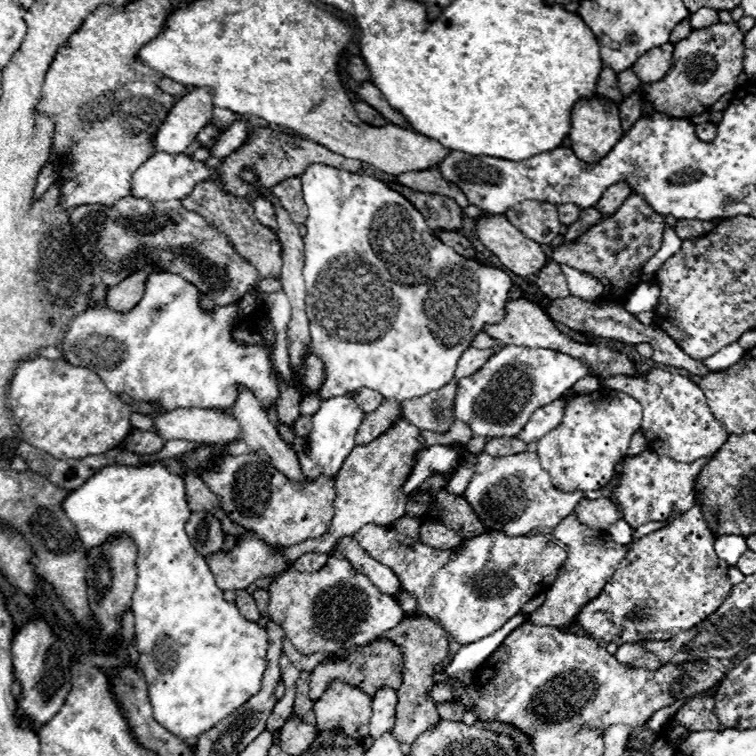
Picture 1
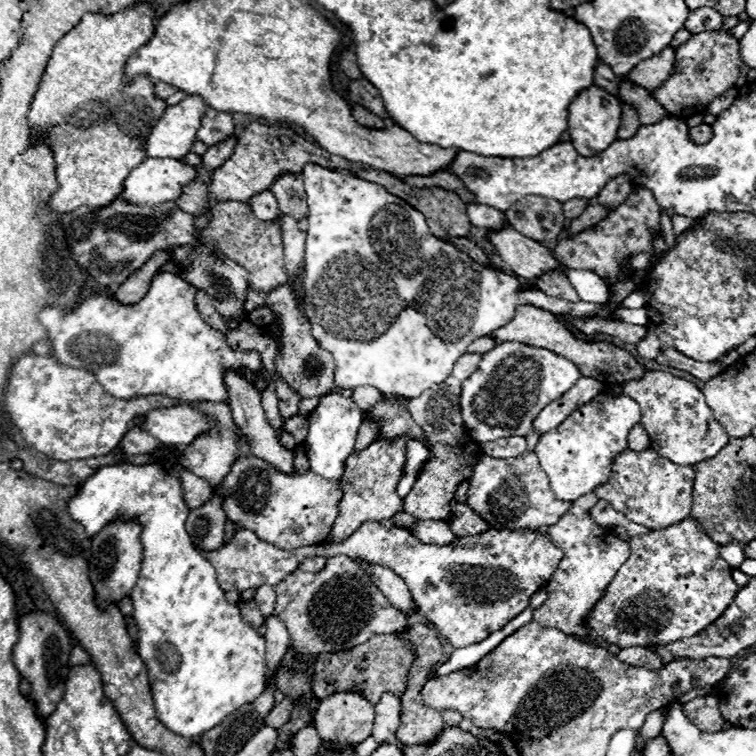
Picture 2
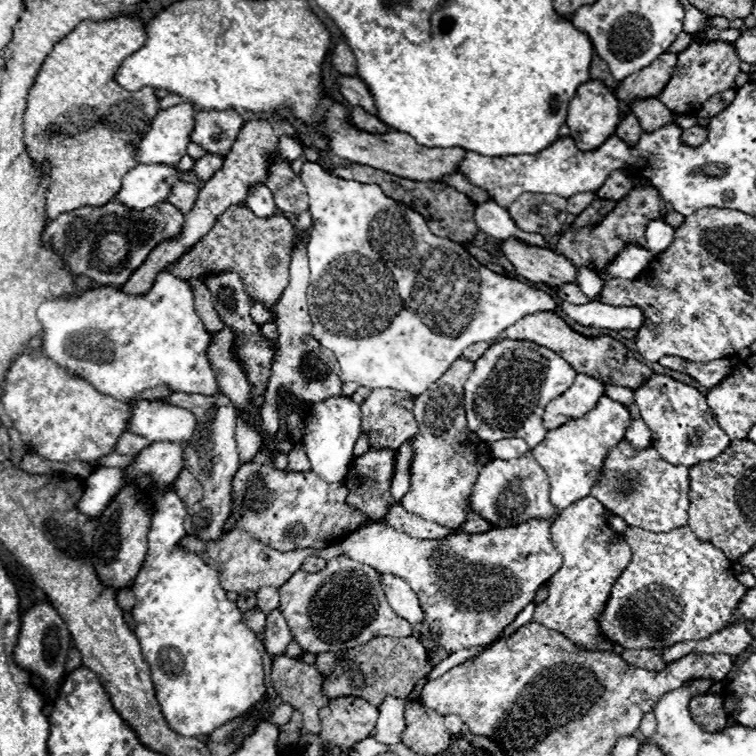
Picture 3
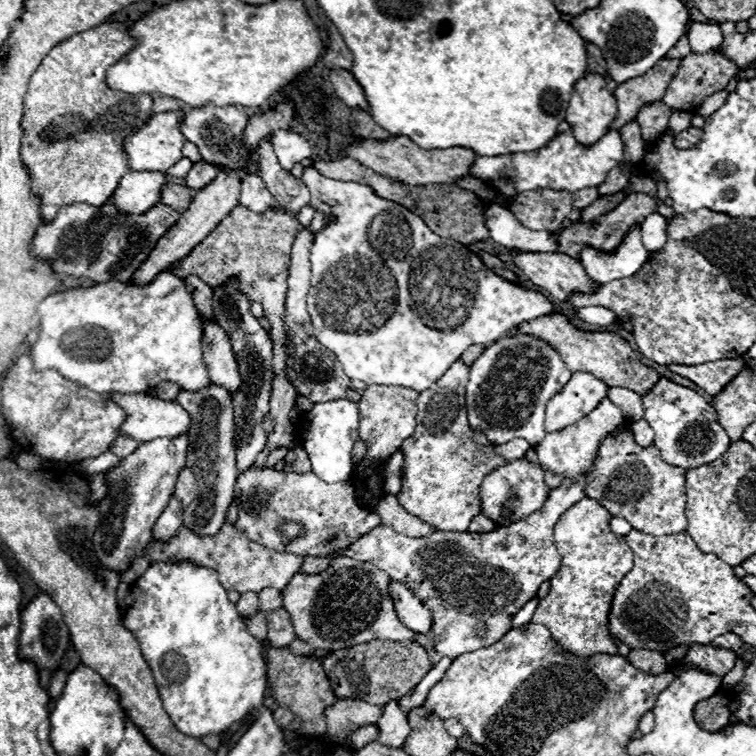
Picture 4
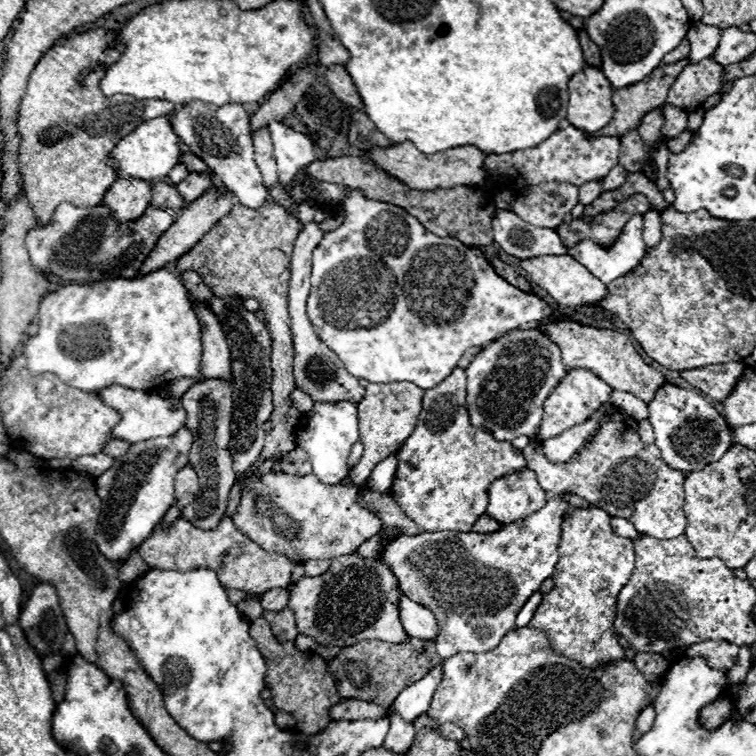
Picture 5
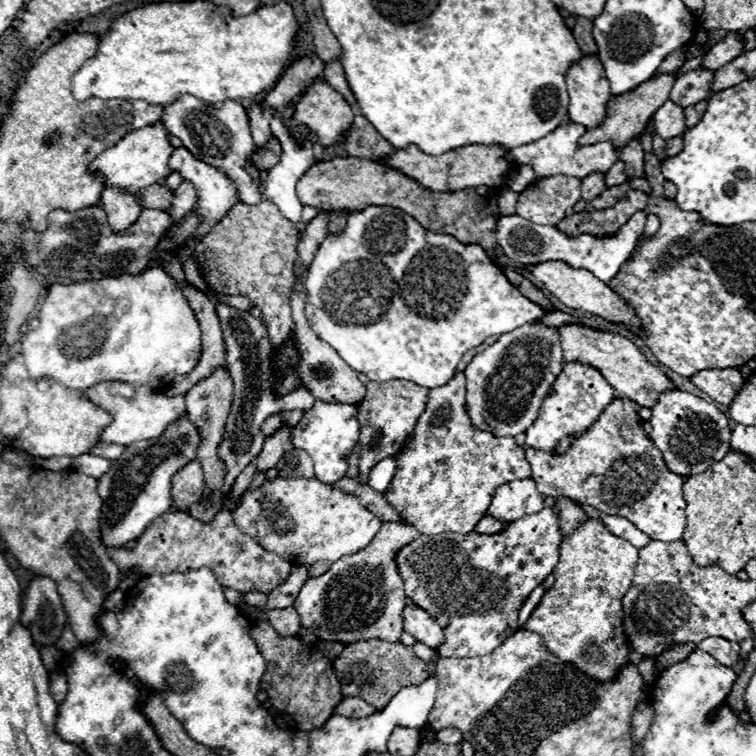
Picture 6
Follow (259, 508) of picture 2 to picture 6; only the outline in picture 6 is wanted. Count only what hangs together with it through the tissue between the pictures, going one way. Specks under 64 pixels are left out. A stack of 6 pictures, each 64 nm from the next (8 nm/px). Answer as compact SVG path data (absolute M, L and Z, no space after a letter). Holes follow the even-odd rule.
M274 478L256 490L248 488L240 506L232 510L232 518L244 534L292 566L308 566L316 560L336 562L346 554L366 548L382 526L372 512L360 506L358 498L334 490L316 478Z

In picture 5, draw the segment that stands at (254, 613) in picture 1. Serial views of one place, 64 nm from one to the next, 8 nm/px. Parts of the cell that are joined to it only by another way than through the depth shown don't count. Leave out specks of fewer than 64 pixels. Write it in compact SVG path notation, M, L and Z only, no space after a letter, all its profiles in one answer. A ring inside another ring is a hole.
M260 616L256 620L250 622L250 636L256 640L258 650L262 652L268 670L266 670L266 688L272 692L272 702L278 710L286 710L296 718L298 730L312 736L318 734L320 730L324 730L330 722L328 716L328 708L334 706L336 702L340 702L340 696L336 692L336 684L334 678L330 676L330 672L326 670L326 660L316 656L314 652L300 652L294 648L294 642L286 642L280 644L268 622Z

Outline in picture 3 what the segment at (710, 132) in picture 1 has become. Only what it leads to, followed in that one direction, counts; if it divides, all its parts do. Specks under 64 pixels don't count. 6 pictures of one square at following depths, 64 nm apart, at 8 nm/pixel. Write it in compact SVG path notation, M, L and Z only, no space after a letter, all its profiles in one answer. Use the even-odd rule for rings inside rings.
M692 126L692 128L684 130L684 134L682 134L682 140L684 140L684 144L688 144L688 146L704 144L706 138L708 138L708 128L706 128L706 126Z

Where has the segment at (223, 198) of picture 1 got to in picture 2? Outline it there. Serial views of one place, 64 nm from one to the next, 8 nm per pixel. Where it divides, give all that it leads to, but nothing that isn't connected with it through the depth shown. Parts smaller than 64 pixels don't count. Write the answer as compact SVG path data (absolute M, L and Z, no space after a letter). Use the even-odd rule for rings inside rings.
M190 182L182 196L174 200L184 212L190 214L206 214L208 216L208 230L204 232L206 238L216 240L220 252L234 262L246 266L250 272L250 288L256 292L268 292L270 288L286 282L284 270L284 244L280 224L276 222L262 222L258 220L246 202L218 202L214 206L208 204L208 188L204 182Z

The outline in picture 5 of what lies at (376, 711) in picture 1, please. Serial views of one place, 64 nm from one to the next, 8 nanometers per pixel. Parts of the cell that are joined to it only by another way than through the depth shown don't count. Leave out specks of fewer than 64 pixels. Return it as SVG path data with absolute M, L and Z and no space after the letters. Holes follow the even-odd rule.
M392 712L390 716L390 730L384 738L384 748L392 750L392 752L406 752L414 740L414 726L408 722L402 722L402 718L398 718L398 714Z

